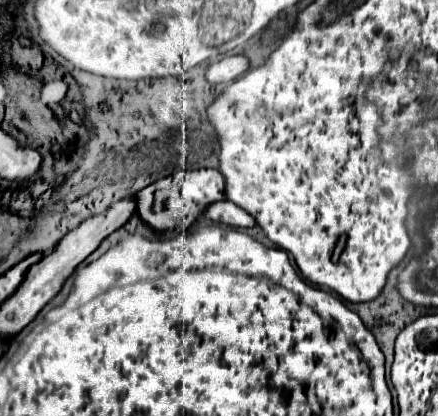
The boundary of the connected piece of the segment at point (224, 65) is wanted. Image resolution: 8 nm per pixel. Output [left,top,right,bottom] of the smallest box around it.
[205,54,249,84]

